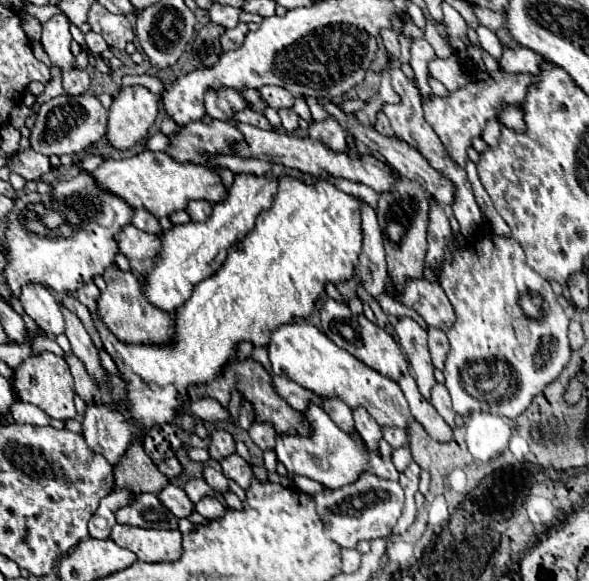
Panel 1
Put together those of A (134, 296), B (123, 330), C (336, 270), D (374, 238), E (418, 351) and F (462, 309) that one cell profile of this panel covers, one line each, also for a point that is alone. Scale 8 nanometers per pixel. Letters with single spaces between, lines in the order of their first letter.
A B
C
D
E
F

